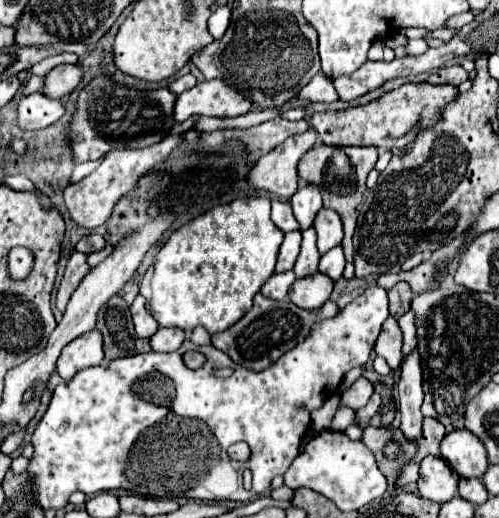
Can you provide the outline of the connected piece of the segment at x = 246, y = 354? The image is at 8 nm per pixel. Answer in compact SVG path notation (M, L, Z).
M257 293L251 311L247 315L243 315L229 329L211 335L211 343L217 349L223 349L235 363L247 365L247 369L261 371L261 369L269 367L273 361L277 361L285 351L289 351L297 343L301 343L307 337L307 333L315 321L333 317L333 315L337 315L337 311L339 311L339 307L333 301L327 301L319 309L305 311L305 309L297 307L295 303L291 303L289 299L275 301L275 299L267 299L261 293Z

